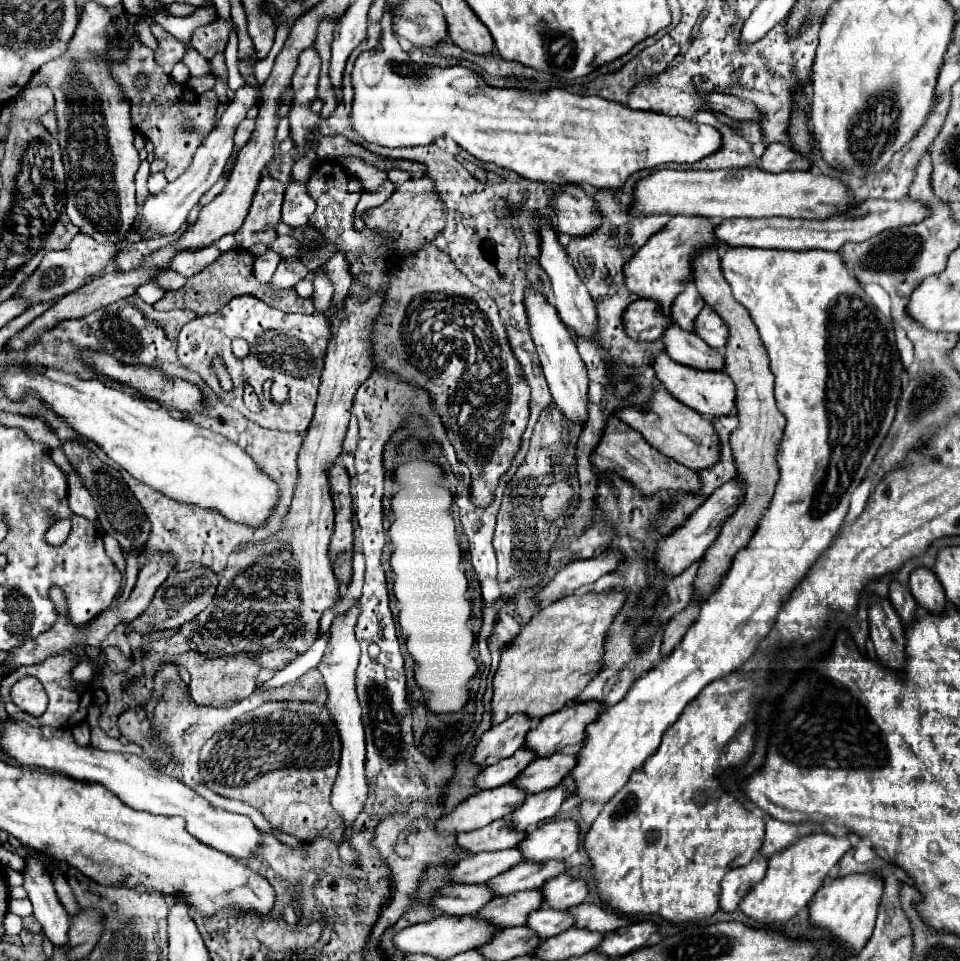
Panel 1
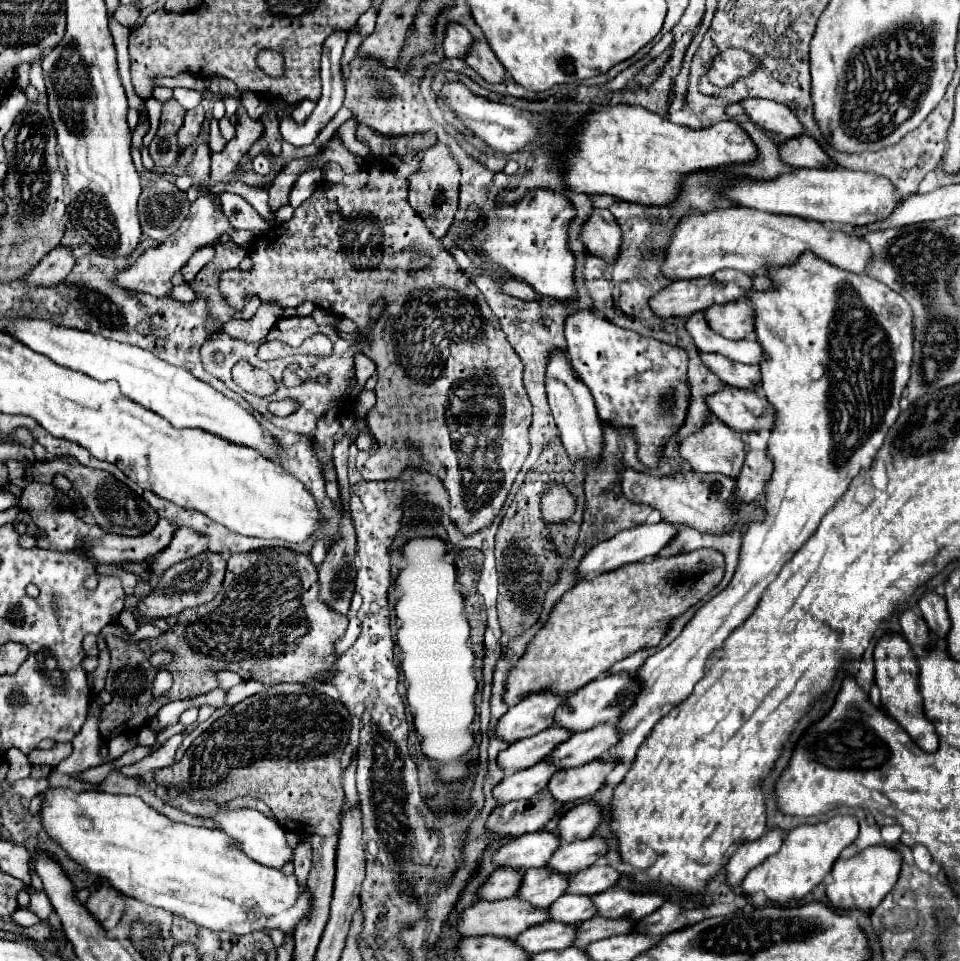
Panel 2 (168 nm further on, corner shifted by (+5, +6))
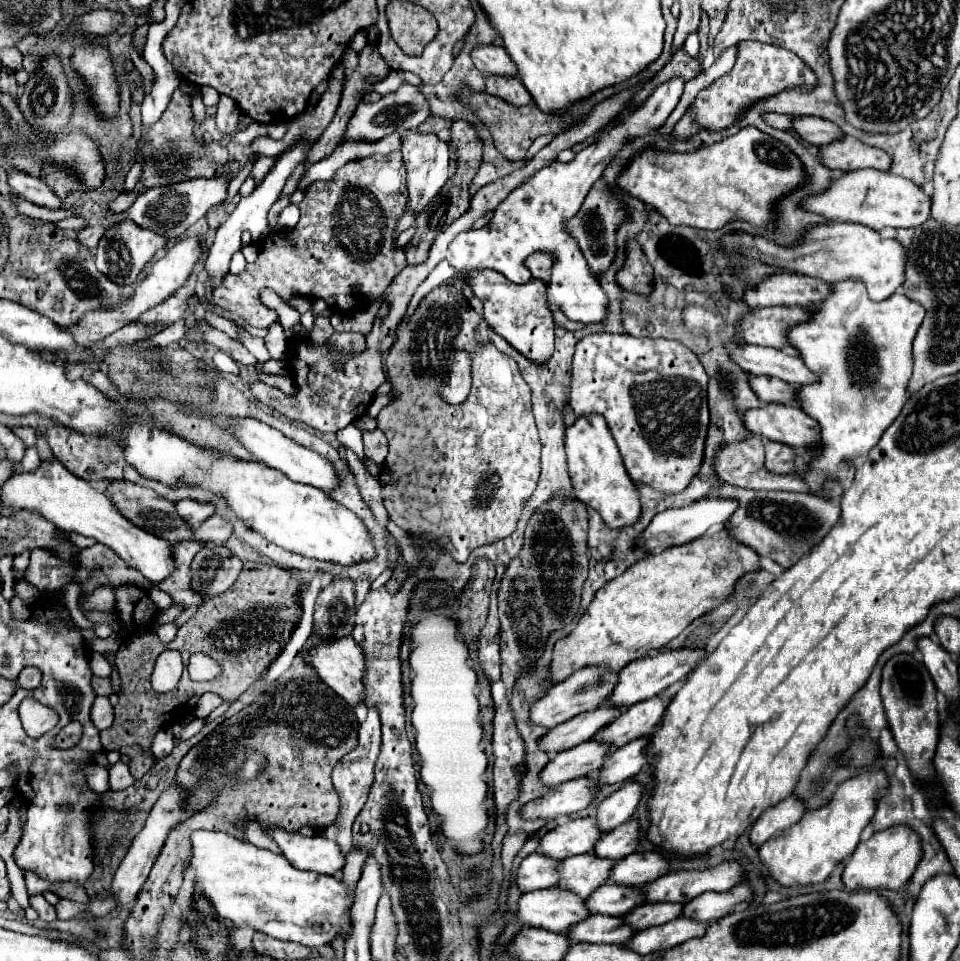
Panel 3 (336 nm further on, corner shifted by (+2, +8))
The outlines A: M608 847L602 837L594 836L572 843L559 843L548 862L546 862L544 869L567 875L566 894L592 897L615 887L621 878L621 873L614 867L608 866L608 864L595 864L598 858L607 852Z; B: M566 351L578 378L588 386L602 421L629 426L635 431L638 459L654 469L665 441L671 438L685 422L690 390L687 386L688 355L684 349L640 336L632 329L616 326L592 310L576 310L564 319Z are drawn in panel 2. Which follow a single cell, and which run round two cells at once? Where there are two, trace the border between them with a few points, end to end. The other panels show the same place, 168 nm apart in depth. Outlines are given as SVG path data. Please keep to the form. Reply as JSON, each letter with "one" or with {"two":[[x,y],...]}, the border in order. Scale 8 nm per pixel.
{"A":{"two":[[594,864],[580,869],[566,874]]},"B":"one"}

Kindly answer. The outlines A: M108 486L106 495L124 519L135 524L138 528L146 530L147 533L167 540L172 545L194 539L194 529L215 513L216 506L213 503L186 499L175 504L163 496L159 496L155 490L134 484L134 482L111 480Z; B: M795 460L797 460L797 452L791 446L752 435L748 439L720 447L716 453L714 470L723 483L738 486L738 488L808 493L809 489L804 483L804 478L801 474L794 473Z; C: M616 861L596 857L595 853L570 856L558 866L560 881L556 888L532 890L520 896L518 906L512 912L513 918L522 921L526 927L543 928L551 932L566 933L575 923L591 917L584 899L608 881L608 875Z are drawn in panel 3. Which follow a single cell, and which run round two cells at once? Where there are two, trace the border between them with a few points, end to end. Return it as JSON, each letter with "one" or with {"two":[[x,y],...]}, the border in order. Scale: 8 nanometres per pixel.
{"A":{"two":[[176,504],[176,511],[194,528]]},"B":{"two":[[765,440],[763,442],[765,466],[774,473],[793,473]]},"C":{"two":[[556,887],[568,889],[583,899]]}}

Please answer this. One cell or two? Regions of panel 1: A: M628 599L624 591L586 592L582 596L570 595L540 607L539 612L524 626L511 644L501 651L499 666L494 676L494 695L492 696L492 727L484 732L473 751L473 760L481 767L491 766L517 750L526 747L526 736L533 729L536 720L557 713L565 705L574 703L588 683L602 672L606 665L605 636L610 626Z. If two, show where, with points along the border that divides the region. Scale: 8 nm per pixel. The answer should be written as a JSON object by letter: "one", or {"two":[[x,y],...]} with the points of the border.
{"A":{"two":[[535,721],[526,713],[519,712],[492,725]]}}

